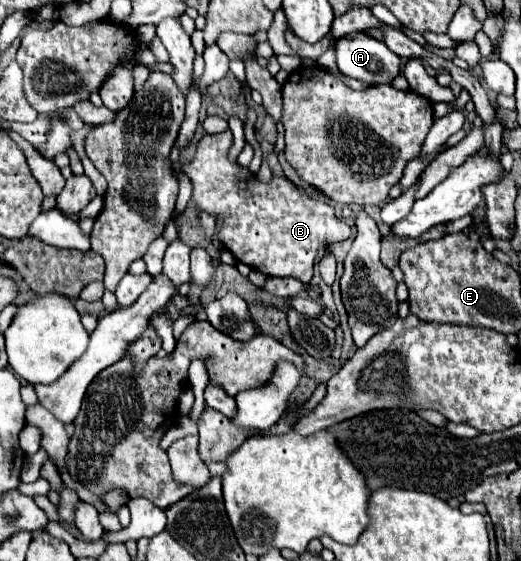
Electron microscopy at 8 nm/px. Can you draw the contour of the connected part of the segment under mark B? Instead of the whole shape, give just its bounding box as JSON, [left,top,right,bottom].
[181,130,351,284]

